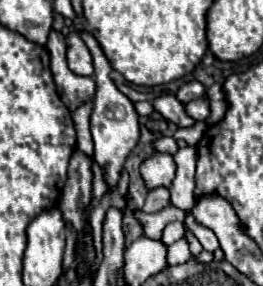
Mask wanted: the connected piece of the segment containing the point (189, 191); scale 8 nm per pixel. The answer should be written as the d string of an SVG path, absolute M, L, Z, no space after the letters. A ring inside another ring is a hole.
M186 146L180 148L174 154L174 162L176 162L176 178L170 184L170 196L172 196L172 204L176 208L182 210L192 210L198 204L196 198L196 148L194 146Z

